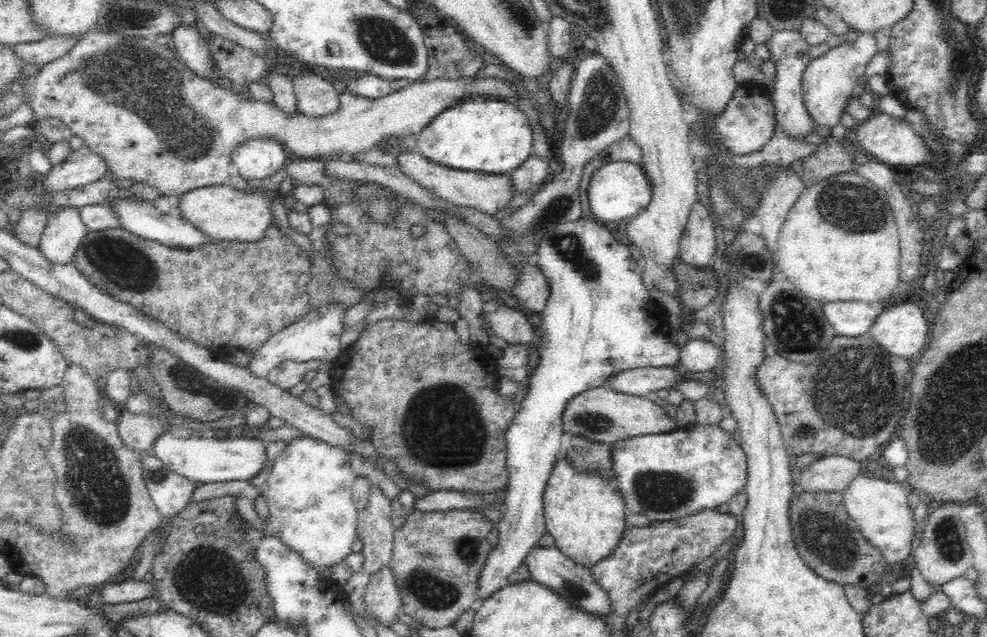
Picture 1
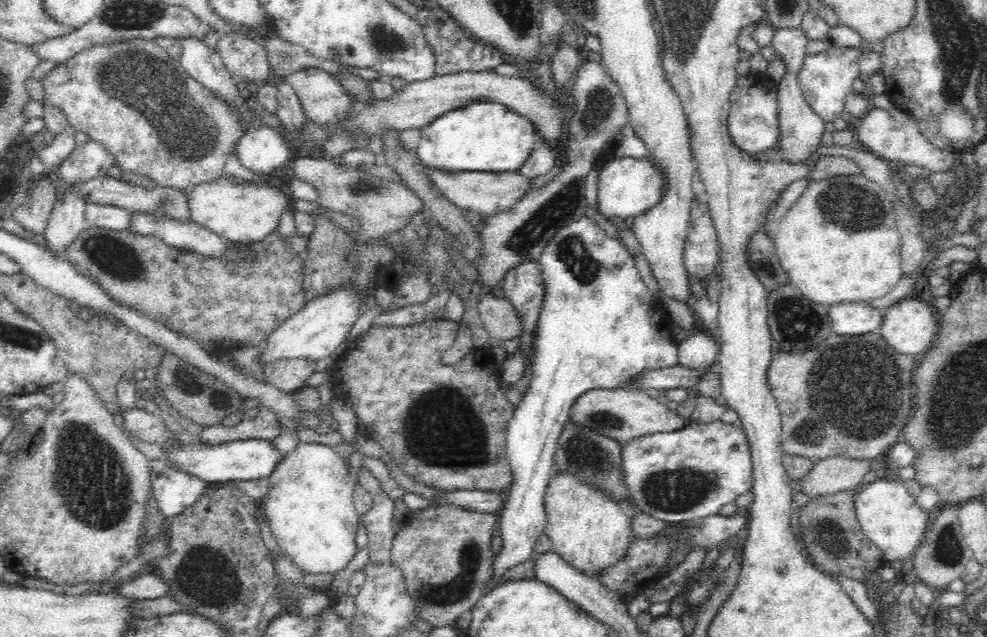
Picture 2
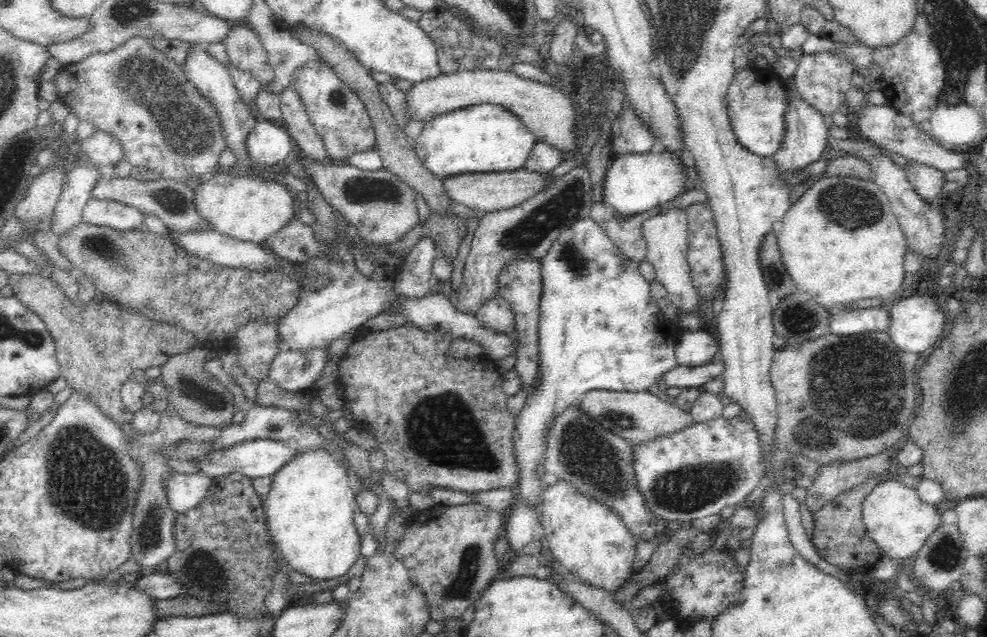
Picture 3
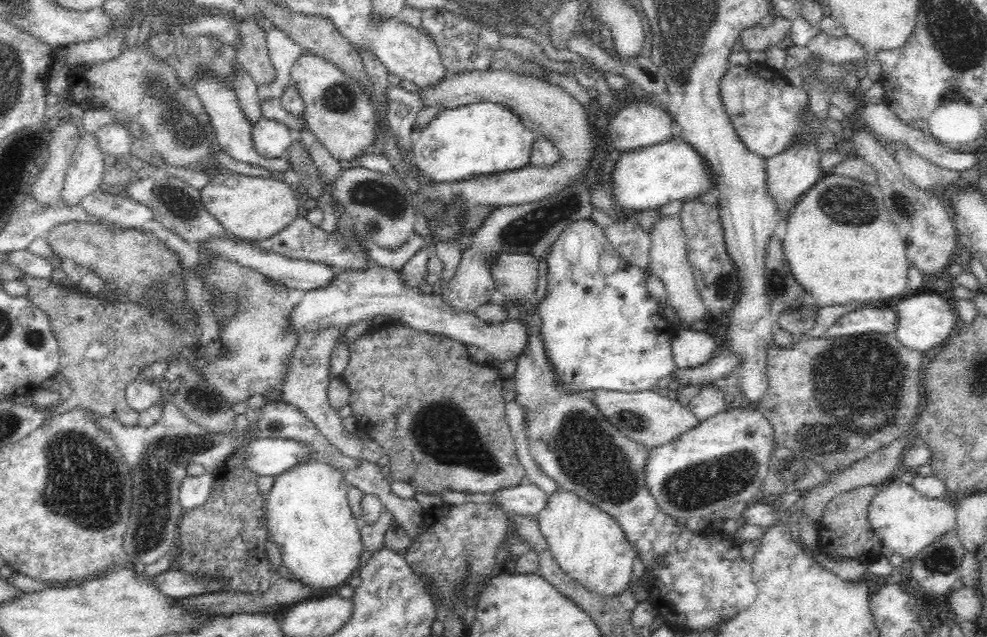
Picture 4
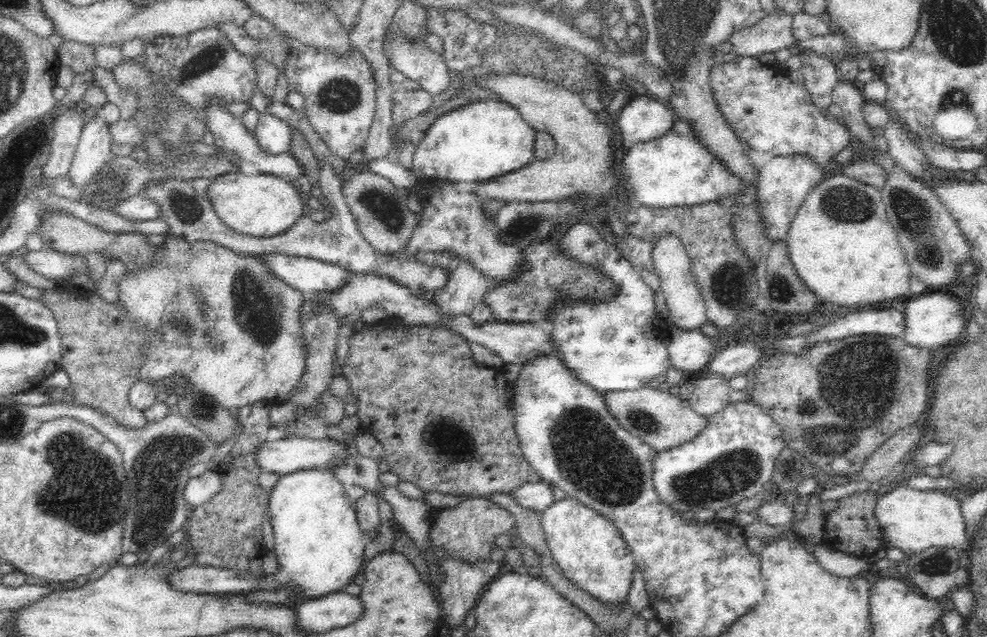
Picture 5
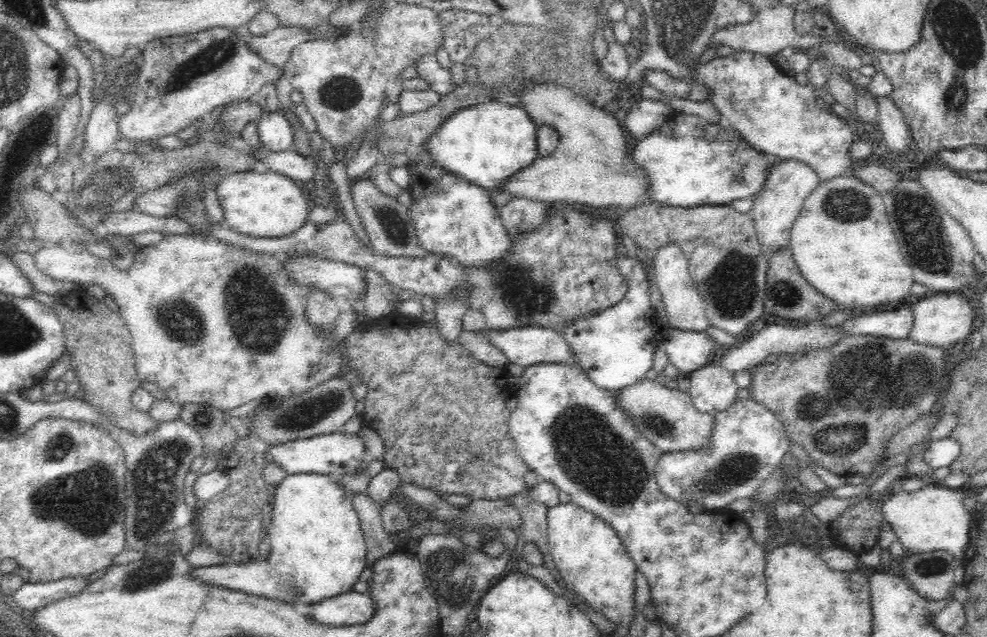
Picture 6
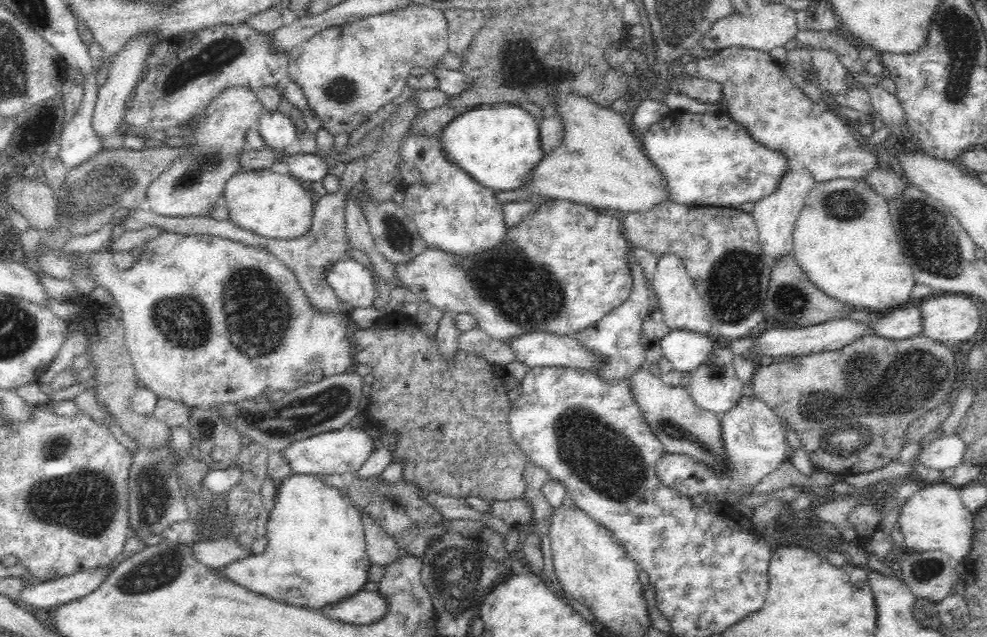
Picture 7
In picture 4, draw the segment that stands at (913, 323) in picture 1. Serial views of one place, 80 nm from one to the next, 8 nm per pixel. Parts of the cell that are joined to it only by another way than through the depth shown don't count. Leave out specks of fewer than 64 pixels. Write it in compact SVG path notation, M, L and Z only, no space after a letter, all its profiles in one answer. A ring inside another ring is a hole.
M914 294L903 296L896 304L896 326L893 330L898 342L910 350L930 350L941 347L958 328L960 319L953 310L953 300L943 294Z

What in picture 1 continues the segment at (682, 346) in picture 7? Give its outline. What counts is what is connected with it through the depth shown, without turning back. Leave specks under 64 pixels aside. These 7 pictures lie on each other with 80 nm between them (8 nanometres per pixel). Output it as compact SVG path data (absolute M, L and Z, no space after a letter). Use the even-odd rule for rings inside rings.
M692 339L681 348L679 360L689 372L719 372L722 348L704 339Z

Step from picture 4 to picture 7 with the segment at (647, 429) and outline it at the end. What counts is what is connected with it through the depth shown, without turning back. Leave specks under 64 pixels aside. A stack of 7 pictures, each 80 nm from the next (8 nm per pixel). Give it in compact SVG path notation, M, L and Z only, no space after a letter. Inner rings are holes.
M640 369L629 378L630 395L642 411L642 419L652 434L661 442L663 453L680 454L718 469L725 460L724 446L720 439L720 414L698 407L685 387L666 386L650 371Z

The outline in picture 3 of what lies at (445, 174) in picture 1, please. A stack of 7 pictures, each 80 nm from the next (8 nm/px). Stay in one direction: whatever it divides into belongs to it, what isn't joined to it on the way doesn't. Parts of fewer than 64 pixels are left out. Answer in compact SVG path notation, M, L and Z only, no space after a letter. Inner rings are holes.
M524 168L514 171L500 172L470 172L466 174L457 174L456 176L446 176L440 178L444 191L456 203L468 206L474 210L484 213L494 212L500 209L512 208L528 200L540 192L550 179L545 173L530 172Z

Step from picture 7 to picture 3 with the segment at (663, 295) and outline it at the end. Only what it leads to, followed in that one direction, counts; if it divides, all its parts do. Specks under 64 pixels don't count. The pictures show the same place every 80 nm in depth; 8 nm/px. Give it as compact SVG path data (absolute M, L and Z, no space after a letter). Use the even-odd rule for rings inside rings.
M677 203L670 204L667 208L660 208L656 214L652 214L642 222L642 237L647 245L646 260L654 267L655 280L664 286L670 302L678 309L696 315L700 310L700 299L698 299L700 294L694 286L686 260L689 251L687 224L686 208L679 207Z

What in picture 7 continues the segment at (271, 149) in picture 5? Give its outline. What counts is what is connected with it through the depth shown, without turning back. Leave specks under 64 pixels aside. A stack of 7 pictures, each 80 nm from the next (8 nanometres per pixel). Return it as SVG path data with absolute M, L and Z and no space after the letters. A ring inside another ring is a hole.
M265 111L259 119L257 128L260 136L270 148L284 151L295 148L297 142L296 126L282 112Z

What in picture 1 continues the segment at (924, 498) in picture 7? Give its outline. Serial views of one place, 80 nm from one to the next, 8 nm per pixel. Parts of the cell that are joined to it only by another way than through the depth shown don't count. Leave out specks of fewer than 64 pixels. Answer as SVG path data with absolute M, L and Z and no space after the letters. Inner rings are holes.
M865 471L856 476L842 492L842 506L848 517L857 523L866 540L884 555L888 565L894 566L896 562L909 564L917 541L919 528L914 524L912 510L906 503L907 495L905 484L884 481L877 474Z

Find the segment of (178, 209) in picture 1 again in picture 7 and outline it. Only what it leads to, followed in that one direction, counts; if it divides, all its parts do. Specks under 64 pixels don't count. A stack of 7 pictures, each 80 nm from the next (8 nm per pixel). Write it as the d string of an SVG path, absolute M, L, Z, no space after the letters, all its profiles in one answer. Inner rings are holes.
M258 169L234 173L222 188L222 205L228 209L228 219L238 228L258 236L288 241L301 237L311 227L314 202L312 193L288 173Z

